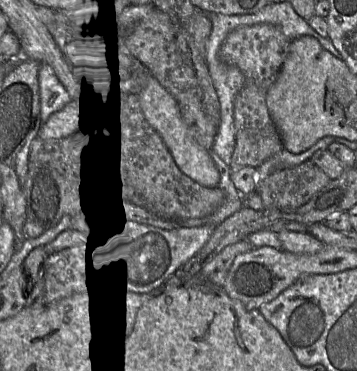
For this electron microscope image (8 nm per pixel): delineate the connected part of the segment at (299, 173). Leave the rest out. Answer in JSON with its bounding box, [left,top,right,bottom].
[256,160,331,210]

